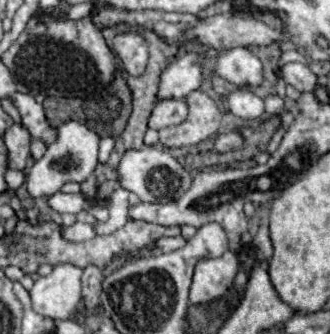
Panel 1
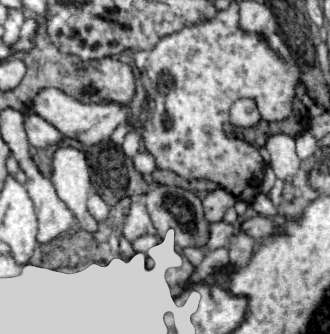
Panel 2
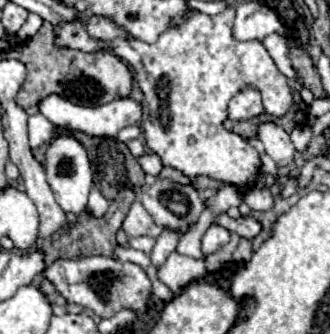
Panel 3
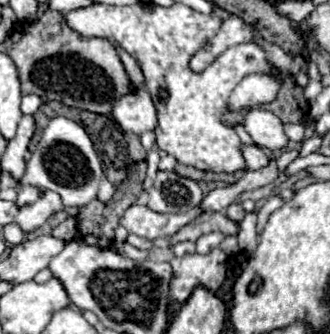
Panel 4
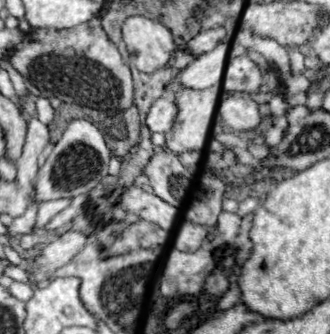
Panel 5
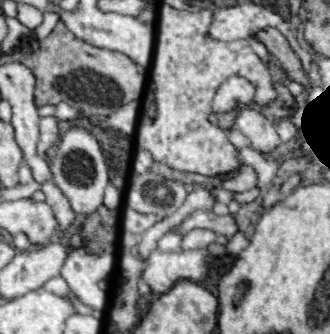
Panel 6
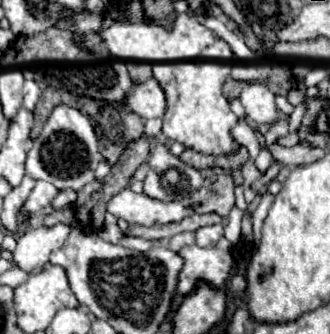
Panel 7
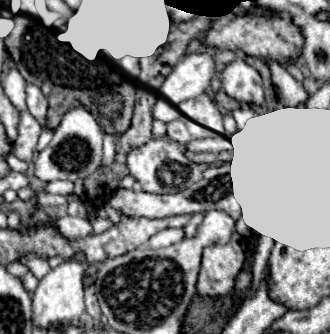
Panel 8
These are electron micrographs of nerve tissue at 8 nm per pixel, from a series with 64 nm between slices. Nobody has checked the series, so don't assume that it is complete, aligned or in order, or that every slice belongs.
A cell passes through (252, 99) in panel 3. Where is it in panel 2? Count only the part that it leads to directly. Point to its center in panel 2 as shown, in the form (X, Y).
(244, 113)

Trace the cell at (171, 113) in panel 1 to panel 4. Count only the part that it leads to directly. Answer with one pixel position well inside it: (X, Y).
(138, 113)

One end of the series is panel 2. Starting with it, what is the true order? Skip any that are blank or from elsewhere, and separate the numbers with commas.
2, 3, 6, 4, 7, 5, 8, 1

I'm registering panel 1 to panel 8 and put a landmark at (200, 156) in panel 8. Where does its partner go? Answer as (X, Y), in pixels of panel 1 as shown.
(191, 163)

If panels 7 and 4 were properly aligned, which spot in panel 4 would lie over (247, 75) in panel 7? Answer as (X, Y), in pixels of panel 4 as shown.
(248, 98)

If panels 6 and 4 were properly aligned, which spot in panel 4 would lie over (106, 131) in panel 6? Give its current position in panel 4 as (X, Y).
(96, 129)

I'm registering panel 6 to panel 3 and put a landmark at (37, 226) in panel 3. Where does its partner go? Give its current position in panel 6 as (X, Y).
(52, 229)

